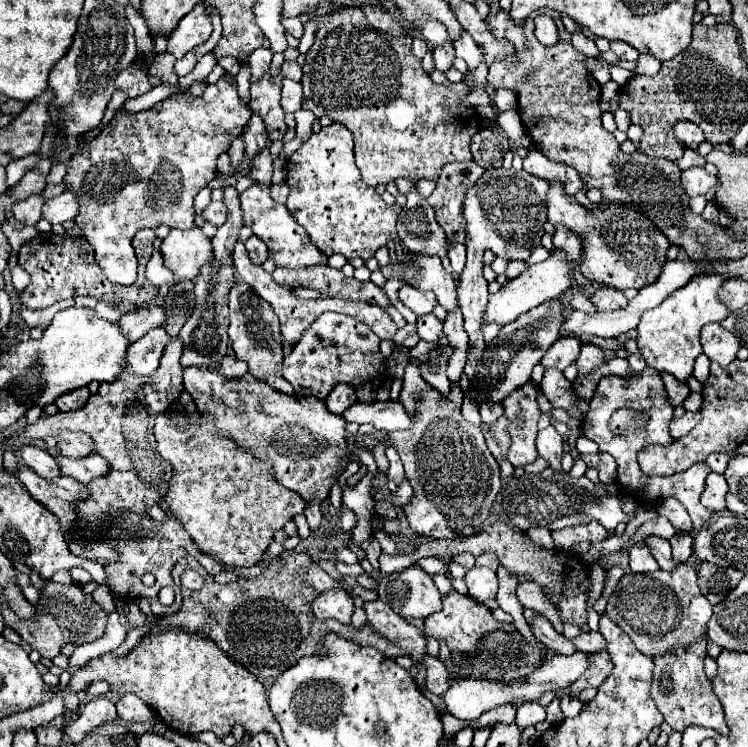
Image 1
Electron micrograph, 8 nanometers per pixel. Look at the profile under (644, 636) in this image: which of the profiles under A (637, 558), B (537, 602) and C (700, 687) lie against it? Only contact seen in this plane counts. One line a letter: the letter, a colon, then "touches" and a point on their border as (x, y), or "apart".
A: touches (645, 573)
B: apart
C: touches (679, 646)

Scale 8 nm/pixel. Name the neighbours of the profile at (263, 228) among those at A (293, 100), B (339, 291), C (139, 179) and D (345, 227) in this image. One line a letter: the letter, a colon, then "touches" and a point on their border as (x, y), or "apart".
A: apart
B: touches (302, 267)
C: apart
D: touches (305, 231)

